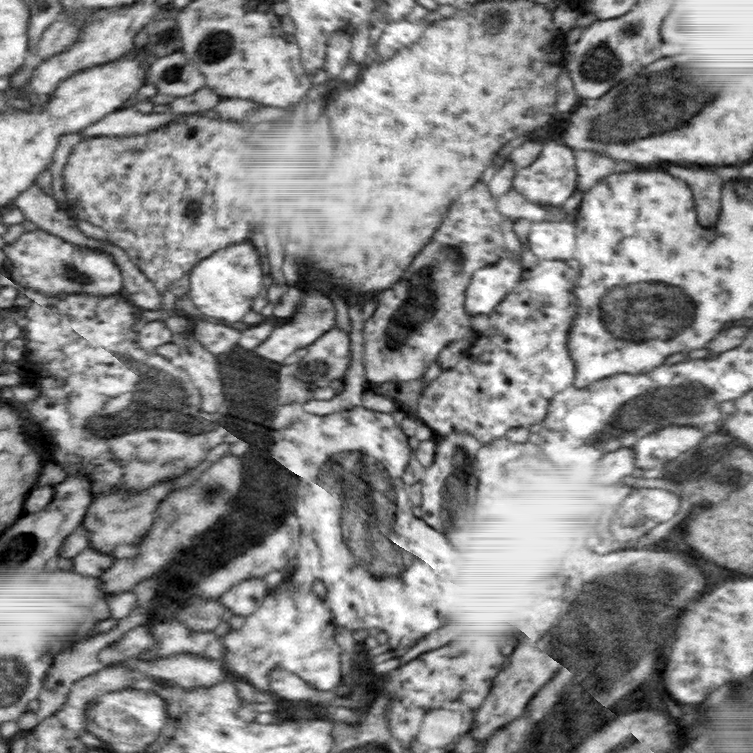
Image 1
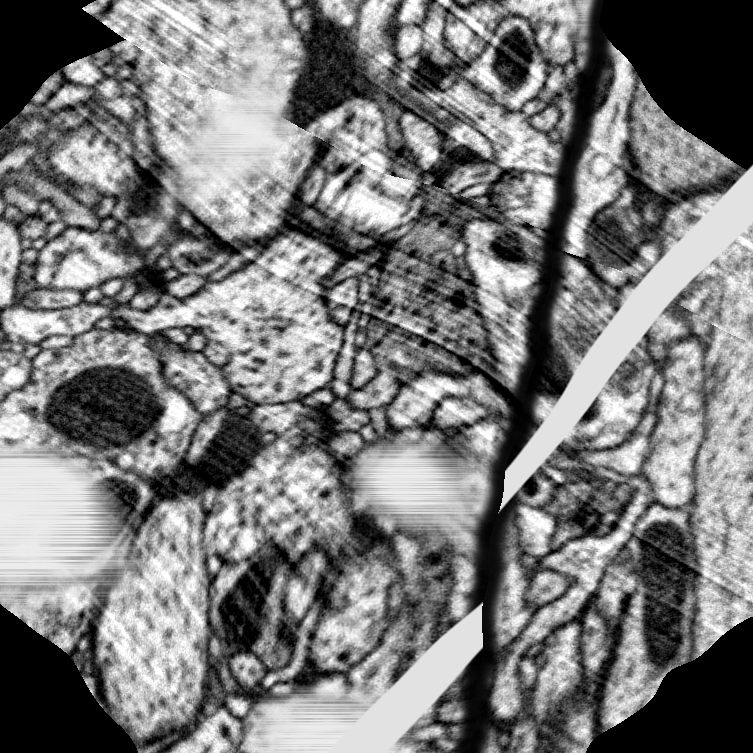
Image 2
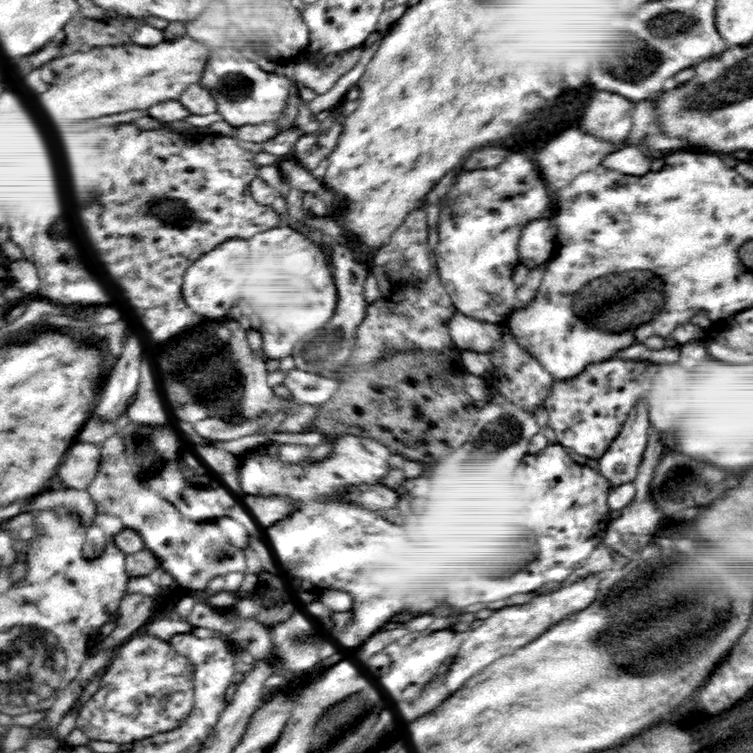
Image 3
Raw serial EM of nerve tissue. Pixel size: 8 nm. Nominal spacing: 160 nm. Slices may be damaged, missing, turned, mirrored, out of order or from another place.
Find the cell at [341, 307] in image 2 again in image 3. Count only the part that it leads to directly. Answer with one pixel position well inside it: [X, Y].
[320, 351]

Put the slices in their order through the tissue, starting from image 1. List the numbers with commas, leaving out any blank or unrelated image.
1, 3, 2

